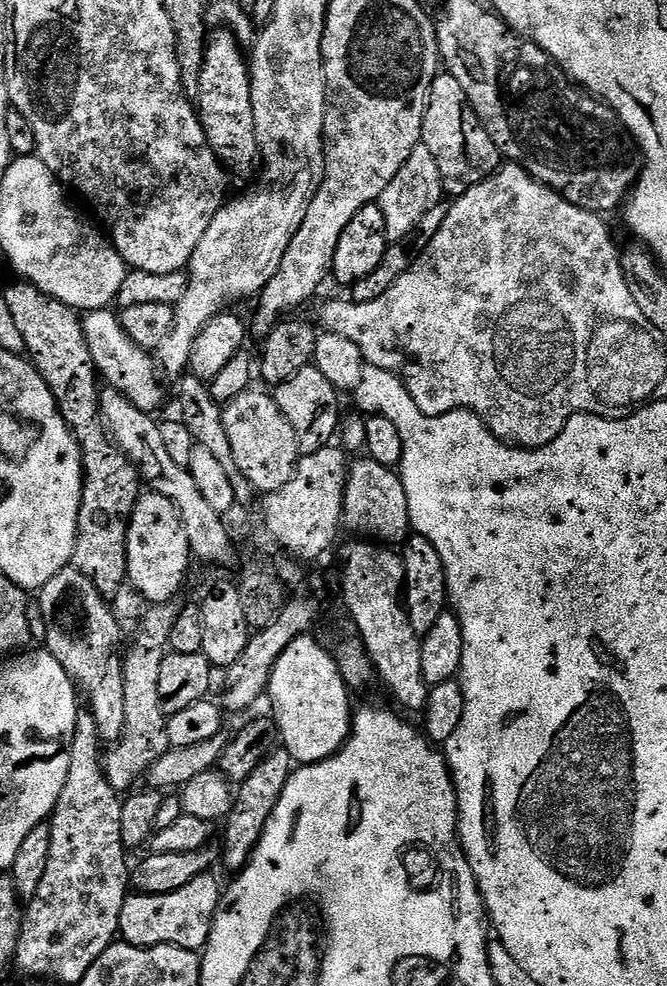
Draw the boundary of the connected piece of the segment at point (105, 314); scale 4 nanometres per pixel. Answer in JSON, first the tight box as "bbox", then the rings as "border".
{"bbox":[84,309,164,413],"border":[[[100,309],[89,313],[84,319],[84,333],[90,346],[99,375],[115,391],[127,396],[132,404],[144,412],[155,413],[164,398],[164,390],[158,384],[158,366],[153,355],[135,343],[119,320],[119,315],[111,309]]]}

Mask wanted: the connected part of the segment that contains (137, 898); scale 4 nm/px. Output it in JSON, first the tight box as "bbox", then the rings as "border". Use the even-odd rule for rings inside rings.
{"bbox":[119,874,222,950],"border":[[[212,874],[198,875],[170,893],[130,894],[122,906],[119,935],[123,943],[139,948],[173,944],[193,950],[203,949],[212,933],[212,922],[221,907],[220,896],[222,900],[222,884],[220,888],[219,882]]]}

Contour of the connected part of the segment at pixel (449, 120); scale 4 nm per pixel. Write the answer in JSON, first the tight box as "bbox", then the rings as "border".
{"bbox":[422,74,502,198],"border":[[[447,74],[437,75],[432,84],[422,143],[433,154],[441,172],[445,193],[449,197],[452,195],[452,198],[459,198],[474,186],[481,184],[486,177],[494,175],[502,164],[500,152],[494,146],[488,131],[482,126],[478,114],[471,108],[461,83]]]}

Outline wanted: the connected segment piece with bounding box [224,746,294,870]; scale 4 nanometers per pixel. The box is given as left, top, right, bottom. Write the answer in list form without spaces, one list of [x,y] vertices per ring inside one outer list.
[[[282,746],[261,762],[245,780],[239,781],[238,791],[234,796],[232,813],[228,816],[224,832],[224,864],[228,868],[243,870],[247,868],[252,858],[252,851],[258,846],[258,842],[264,833],[266,822],[270,814],[278,806],[282,798],[282,790],[286,790],[286,782],[294,771],[292,755]]]

